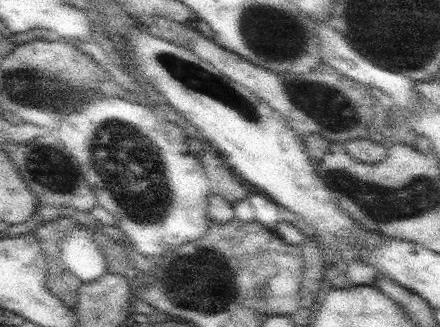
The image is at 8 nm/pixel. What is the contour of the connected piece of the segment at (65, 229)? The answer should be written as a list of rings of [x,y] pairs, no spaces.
[[[60,217],[56,221],[42,223],[32,235],[38,239],[42,253],[48,263],[46,273],[46,289],[56,295],[62,303],[66,303],[72,311],[78,303],[78,291],[80,291],[80,279],[64,265],[60,257],[60,241],[64,235],[72,233],[74,229],[80,229],[82,223],[78,223],[74,217]]]

